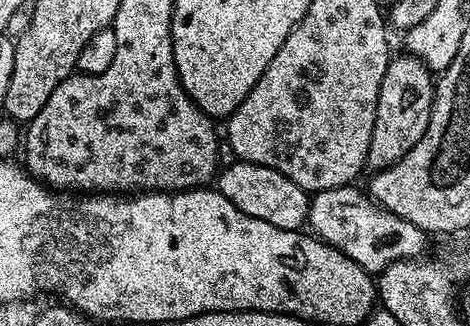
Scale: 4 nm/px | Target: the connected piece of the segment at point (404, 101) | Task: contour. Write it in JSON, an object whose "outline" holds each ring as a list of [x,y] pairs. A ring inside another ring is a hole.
{"outline":[[[408,55],[394,56],[387,67],[387,75],[383,75],[383,83],[379,87],[379,99],[375,111],[375,127],[371,131],[371,147],[367,151],[366,166],[376,171],[391,167],[427,131],[427,123],[433,110],[435,77],[418,57]]]}

